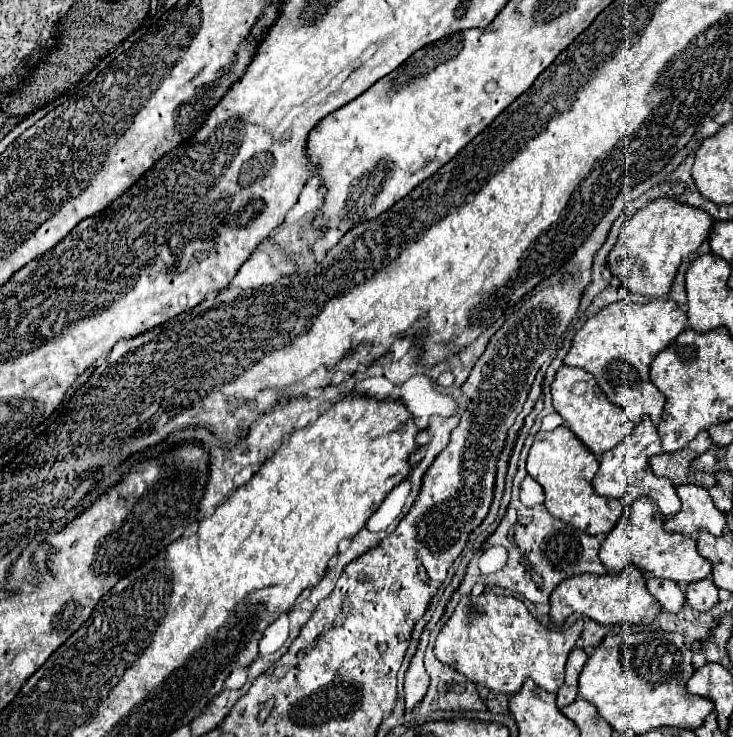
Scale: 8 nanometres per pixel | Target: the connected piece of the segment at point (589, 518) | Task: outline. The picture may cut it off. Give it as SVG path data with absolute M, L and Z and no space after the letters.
M560 425L554 431L540 431L534 437L534 445L530 447L526 461L528 475L532 475L546 493L546 509L556 519L574 525L576 529L588 535L606 535L614 529L618 519L624 513L624 505L618 499L600 497L592 489L592 477L596 475L598 461L596 455L590 453L582 441L566 427Z

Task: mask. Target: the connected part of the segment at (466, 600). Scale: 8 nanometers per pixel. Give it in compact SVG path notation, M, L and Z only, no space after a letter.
M482 593L478 597L468 595L460 599L454 615L448 619L448 623L442 627L442 631L436 637L434 653L442 663L454 667L458 673L468 677L472 683L484 685L486 689L496 691L496 693L516 695L522 689L526 679L534 679L540 689L548 693L556 693L556 689L562 687L564 683L564 665L580 633L582 633L582 619L578 619L576 623L572 623L570 627L562 631L552 631L544 627L542 623L538 623L520 599L502 597L494 593Z

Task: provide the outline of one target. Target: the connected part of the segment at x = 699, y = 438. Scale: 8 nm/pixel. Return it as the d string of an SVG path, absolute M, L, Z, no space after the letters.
M700 431L684 449L652 457L650 467L658 477L670 479L676 487L692 483L692 485L700 485L700 487L708 489L714 485L716 477L712 473L694 471L692 461L710 447L712 447L712 439L708 435L708 431Z

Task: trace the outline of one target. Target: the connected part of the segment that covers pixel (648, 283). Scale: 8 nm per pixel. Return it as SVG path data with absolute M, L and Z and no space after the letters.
M656 199L634 213L626 223L608 255L608 267L632 293L662 297L670 291L682 259L708 239L710 227L712 219L706 211L688 207L674 199Z

